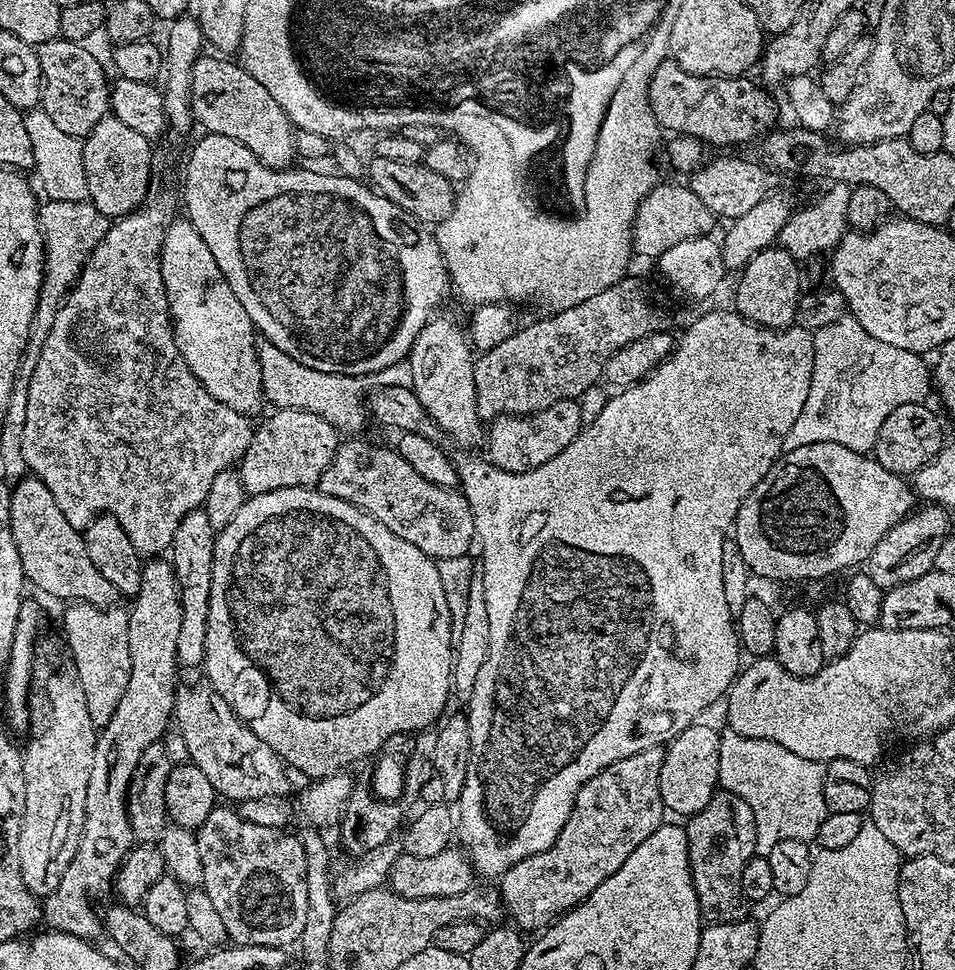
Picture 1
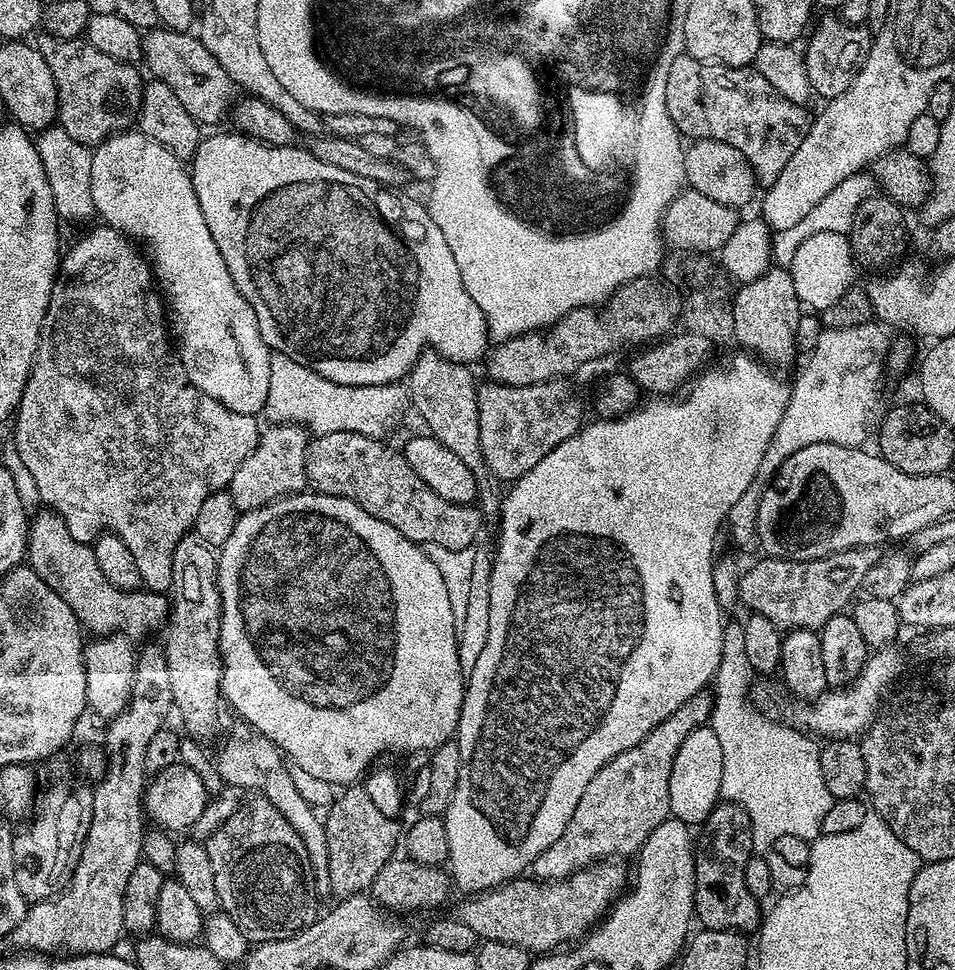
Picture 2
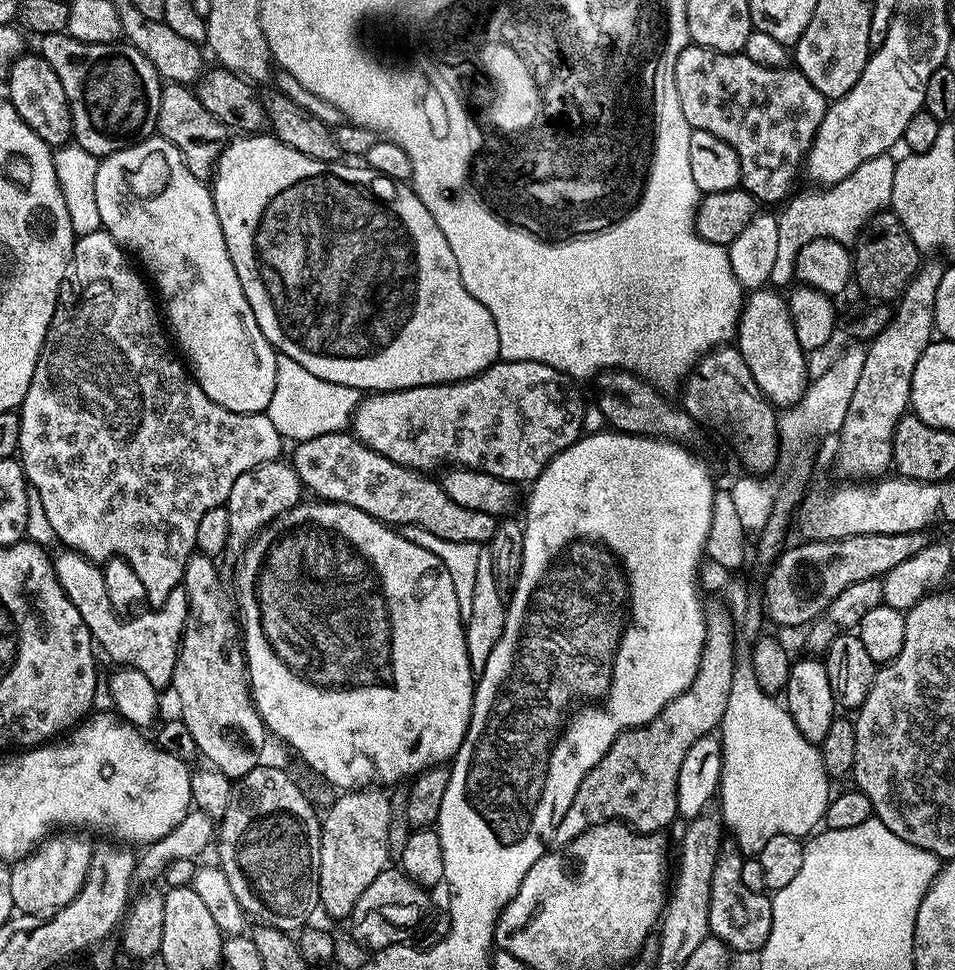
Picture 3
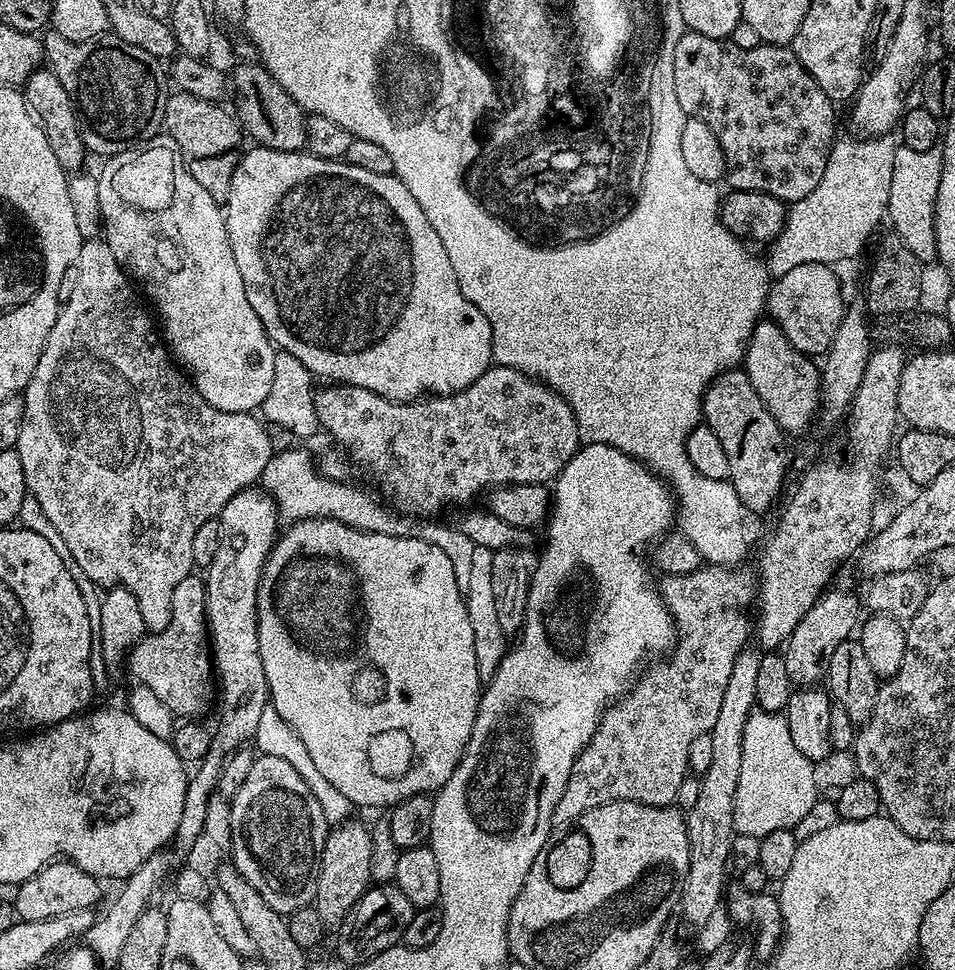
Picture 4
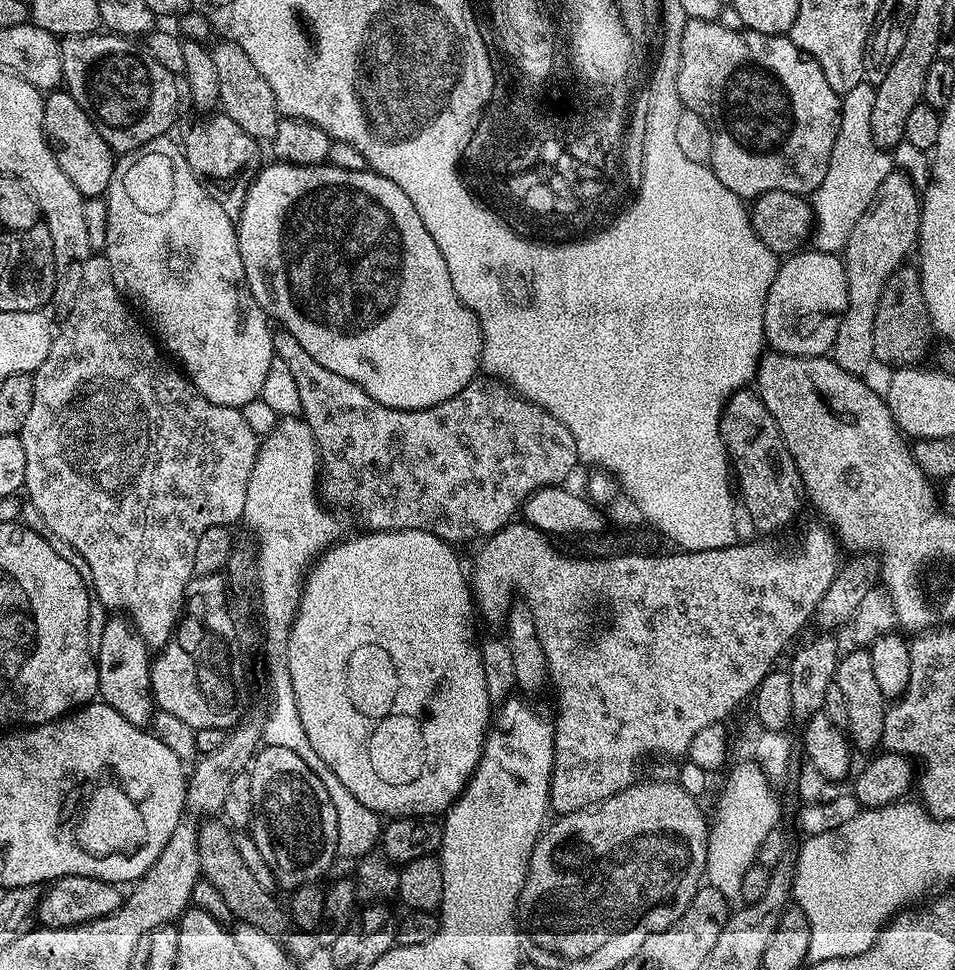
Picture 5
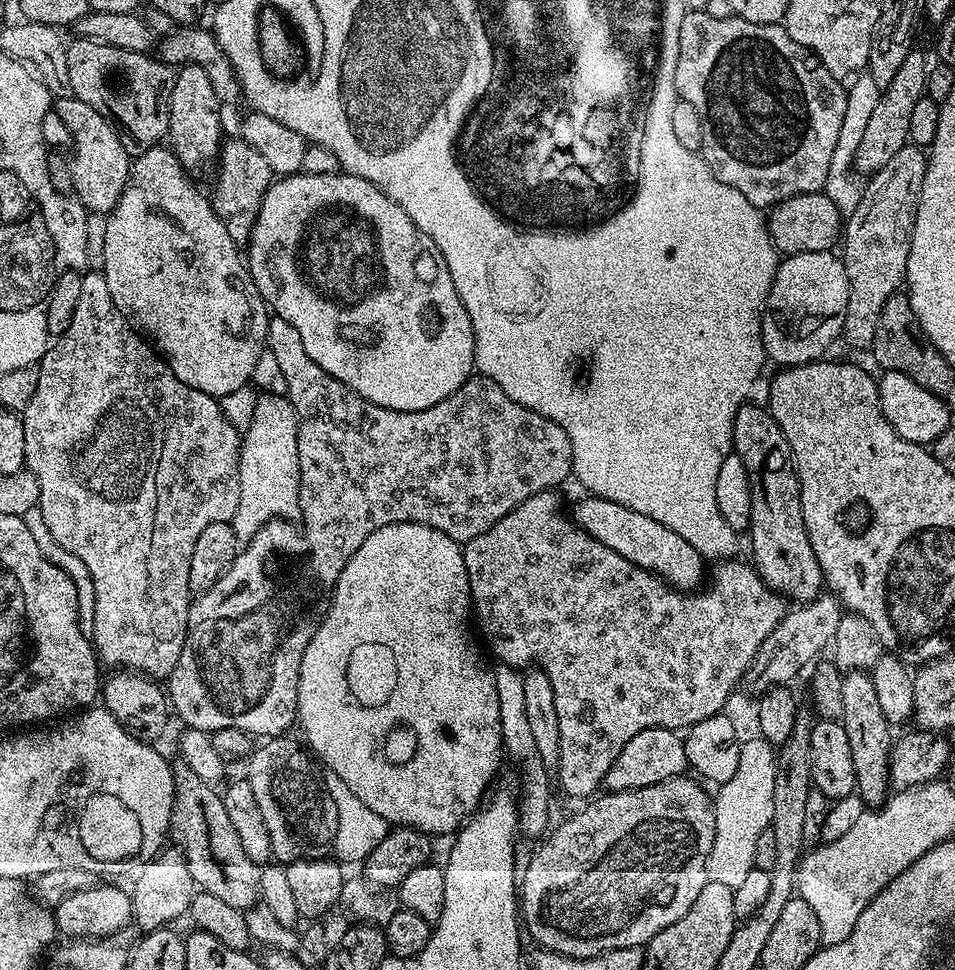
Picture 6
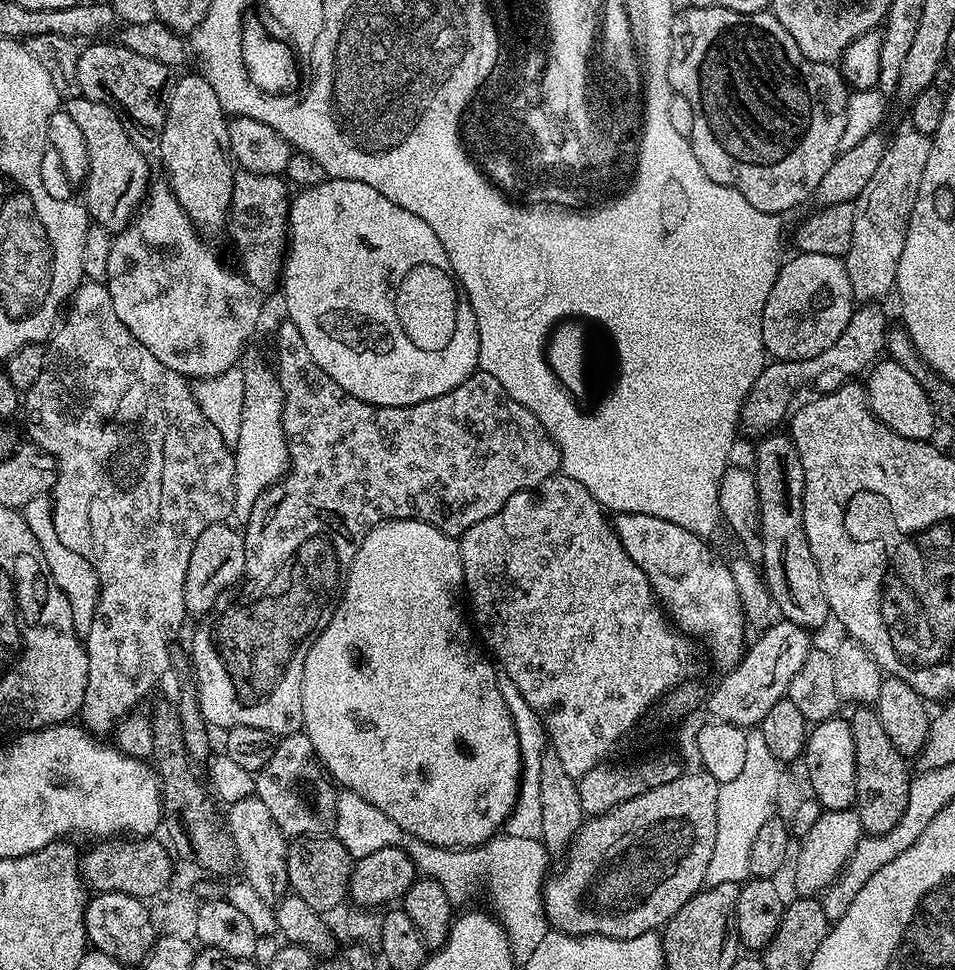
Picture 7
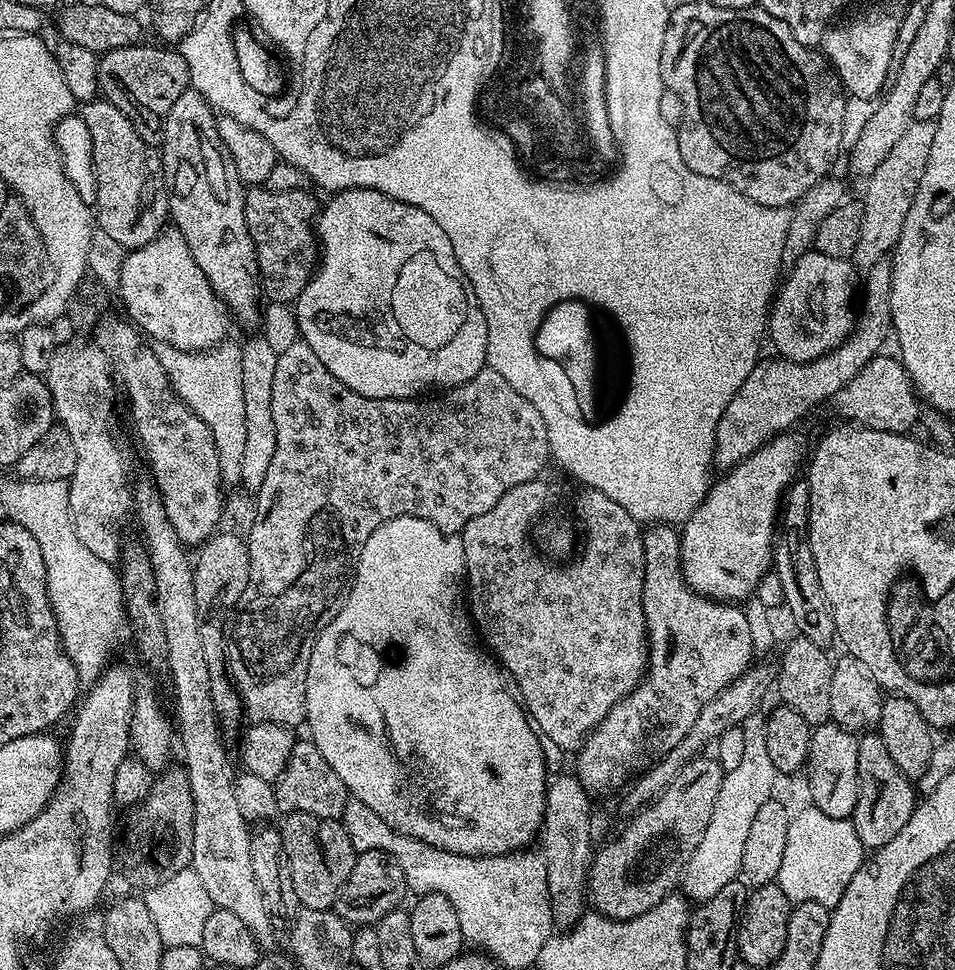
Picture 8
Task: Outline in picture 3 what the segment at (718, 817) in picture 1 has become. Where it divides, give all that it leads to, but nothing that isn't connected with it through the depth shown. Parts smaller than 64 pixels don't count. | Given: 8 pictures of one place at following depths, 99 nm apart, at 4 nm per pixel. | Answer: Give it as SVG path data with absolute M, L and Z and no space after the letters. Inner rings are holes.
M735 846L721 847L714 862L714 872L710 878L710 922L708 931L717 936L733 953L759 953L766 938L770 938L772 925L772 901L764 892L749 890L742 883L742 866L745 857Z

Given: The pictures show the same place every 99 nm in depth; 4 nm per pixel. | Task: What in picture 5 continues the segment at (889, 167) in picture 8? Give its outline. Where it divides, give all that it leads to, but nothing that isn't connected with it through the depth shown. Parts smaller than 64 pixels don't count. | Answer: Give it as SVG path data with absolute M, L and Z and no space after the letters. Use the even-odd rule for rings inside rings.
M894 170L882 182L872 205L858 218L843 250L842 259L848 269L848 305L840 318L838 334L832 343L831 359L842 370L864 374L874 364L874 314L878 314L878 298L897 268L905 263L908 251L915 249L920 235L920 206L917 185L903 172Z

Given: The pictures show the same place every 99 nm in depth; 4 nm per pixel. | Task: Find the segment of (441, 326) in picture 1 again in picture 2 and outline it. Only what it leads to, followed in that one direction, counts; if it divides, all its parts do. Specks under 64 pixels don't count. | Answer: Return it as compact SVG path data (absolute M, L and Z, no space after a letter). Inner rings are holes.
M425 349L409 372L406 385L409 389L411 405L422 416L429 427L429 433L453 450L456 457L465 462L474 476L478 507L485 521L499 521L501 508L506 495L505 483L498 478L489 466L481 450L481 426L478 418L478 382L472 370L464 364L454 363L440 353Z

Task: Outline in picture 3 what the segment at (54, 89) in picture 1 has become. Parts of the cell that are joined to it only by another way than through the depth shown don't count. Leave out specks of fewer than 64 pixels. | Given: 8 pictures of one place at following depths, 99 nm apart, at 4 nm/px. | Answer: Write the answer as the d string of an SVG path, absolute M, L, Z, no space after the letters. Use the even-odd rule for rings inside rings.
M64 32L39 37L39 55L58 74L72 115L72 140L97 158L157 135L162 81L158 70L127 42L83 44Z

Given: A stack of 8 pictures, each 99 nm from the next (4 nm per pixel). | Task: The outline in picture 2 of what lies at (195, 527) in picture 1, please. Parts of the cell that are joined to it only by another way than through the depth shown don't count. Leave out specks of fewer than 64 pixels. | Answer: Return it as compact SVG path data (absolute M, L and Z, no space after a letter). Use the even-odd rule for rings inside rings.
M194 534L184 536L174 550L174 574L170 589L170 611L163 633L162 647L166 654L166 666L170 666L170 694L175 715L180 715L184 728L196 740L204 740L216 732L220 724L220 704L222 708L222 670L220 661L220 627L222 626L222 594L218 582L217 549L211 548L202 538Z

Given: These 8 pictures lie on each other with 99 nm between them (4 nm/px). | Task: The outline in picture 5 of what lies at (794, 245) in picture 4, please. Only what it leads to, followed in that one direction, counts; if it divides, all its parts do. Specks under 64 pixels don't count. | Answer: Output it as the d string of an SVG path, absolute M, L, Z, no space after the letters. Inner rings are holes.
M868 82L843 93L840 102L840 129L830 154L830 166L826 170L826 178L822 178L822 186L818 186L810 196L814 248L817 252L843 253L858 218L862 218L865 210L872 205L882 182L886 182L886 178L894 171L893 157L878 147L870 130L870 110L874 110L875 97L875 87Z

